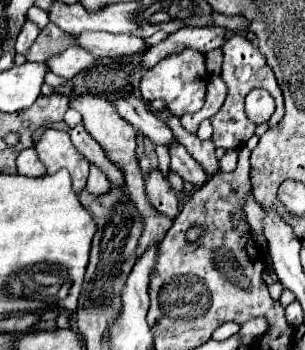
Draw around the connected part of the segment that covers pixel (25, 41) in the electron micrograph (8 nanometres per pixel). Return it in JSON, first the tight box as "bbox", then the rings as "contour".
{"bbox":[16,21,40,55],"contour":[[[26,21],[26,23],[22,25],[22,31],[18,33],[18,39],[16,39],[16,53],[24,55],[24,53],[28,51],[28,47],[36,41],[38,33],[40,33],[38,25],[32,23],[32,21]]]}

